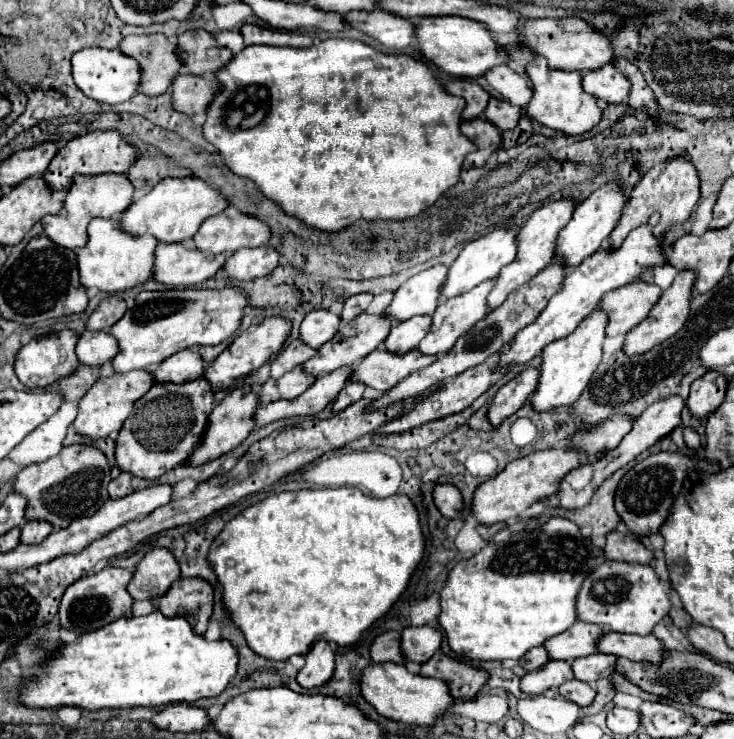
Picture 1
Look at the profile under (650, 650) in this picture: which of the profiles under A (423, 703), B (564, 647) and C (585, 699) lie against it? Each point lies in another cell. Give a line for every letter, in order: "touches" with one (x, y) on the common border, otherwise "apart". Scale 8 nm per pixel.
A: apart
B: touches (597, 639)
C: apart

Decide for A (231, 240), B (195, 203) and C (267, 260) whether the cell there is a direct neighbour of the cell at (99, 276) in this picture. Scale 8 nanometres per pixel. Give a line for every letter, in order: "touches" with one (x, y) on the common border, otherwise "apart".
A: apart
B: touches (137, 234)
C: apart

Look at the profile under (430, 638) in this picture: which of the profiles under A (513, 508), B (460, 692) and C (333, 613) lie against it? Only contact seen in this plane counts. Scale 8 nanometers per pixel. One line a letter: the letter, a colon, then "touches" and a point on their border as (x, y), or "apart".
A: apart
B: touches (430, 658)
C: apart

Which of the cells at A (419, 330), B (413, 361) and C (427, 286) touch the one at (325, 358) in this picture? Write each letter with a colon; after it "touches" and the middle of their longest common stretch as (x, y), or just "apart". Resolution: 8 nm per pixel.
A: touches (388, 333)
B: touches (365, 356)
C: touches (387, 316)

